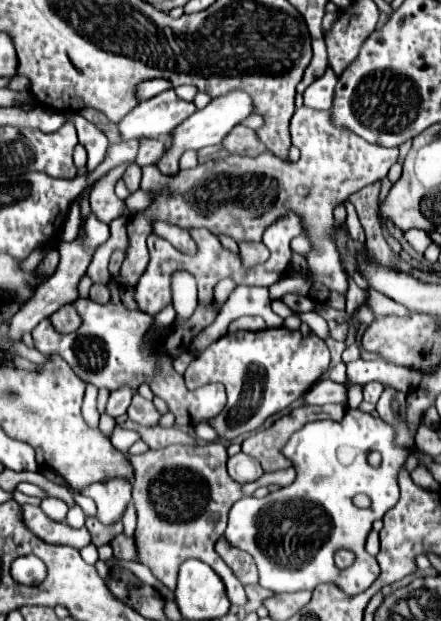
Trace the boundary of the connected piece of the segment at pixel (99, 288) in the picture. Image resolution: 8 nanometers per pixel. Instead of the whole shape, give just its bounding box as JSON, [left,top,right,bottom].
[89,283,111,304]

